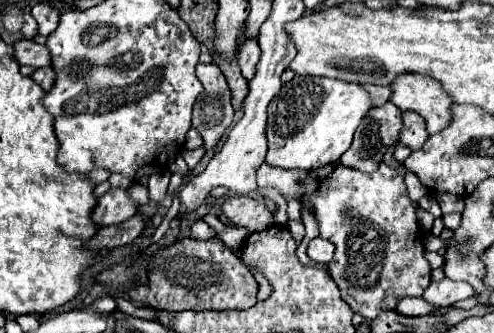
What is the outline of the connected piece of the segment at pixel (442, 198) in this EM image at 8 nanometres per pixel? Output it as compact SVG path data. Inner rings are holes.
M442 192L442 194L436 196L436 200L438 200L438 204L440 204L444 214L448 214L448 212L462 212L464 210L464 200L460 196L456 196L456 194Z

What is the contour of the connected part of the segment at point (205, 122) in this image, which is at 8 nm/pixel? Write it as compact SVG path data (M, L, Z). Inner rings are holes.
M198 62L196 76L202 82L204 90L196 98L192 126L200 132L204 150L210 152L216 148L226 128L232 124L232 94L220 66L216 66L214 62Z

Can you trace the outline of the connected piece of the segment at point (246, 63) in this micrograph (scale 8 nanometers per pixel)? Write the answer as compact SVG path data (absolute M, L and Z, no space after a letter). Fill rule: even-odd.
M244 40L244 44L240 44L240 52L238 52L238 64L242 70L242 76L246 80L252 80L254 72L256 72L256 64L260 58L260 48L256 40Z

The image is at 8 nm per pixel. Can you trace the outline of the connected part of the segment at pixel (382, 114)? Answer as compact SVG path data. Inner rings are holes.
M392 102L372 108L364 118L364 126L356 130L352 146L342 154L340 162L362 172L376 170L386 148L398 140L400 126L402 112Z

